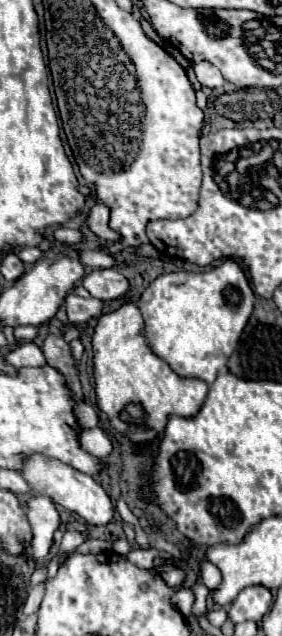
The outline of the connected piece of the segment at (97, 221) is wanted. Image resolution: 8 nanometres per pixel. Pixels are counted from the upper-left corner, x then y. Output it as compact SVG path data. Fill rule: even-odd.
M97 202L97 204L93 206L89 218L87 218L87 224L89 224L91 232L95 232L101 240L119 242L119 240L121 240L119 232L115 232L115 230L109 228L109 214L111 214L111 210L109 210L103 202Z

